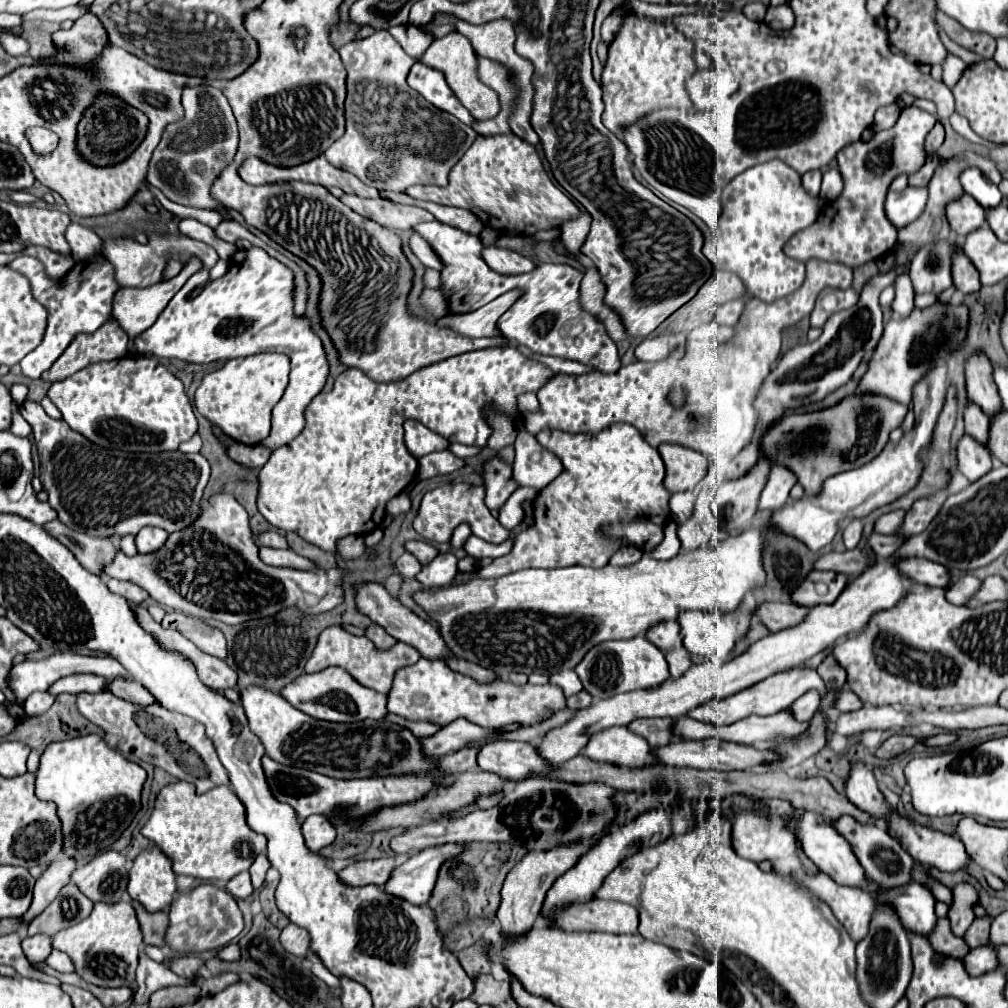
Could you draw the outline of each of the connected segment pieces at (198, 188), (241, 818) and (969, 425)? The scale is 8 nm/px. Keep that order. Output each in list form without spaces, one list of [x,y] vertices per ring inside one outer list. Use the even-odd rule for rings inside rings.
[[[210,85],[186,87],[182,93],[182,105],[186,115],[164,129],[158,147],[152,153],[148,163],[148,183],[158,187],[170,201],[200,209],[222,207],[218,201],[212,201],[210,187],[212,181],[222,173],[238,147],[238,127],[228,105],[228,99],[222,91]]]
[[[186,781],[164,785],[140,833],[174,863],[176,875],[190,875],[204,881],[230,881],[234,875],[248,871],[254,857],[266,849],[264,835],[248,827],[242,801],[238,801],[236,793],[226,785],[210,789],[204,795],[196,795]]]
[[[966,401],[966,409],[964,409],[964,425],[966,425],[966,433],[976,437],[980,443],[986,445],[986,433],[988,433],[988,417],[984,415],[984,411],[972,401]]]

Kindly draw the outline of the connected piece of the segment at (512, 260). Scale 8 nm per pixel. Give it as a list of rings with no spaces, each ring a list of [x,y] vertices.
[[[486,247],[482,251],[482,257],[490,265],[492,271],[502,273],[502,275],[520,275],[536,267],[528,257],[520,253],[512,253],[508,249],[500,249],[500,247]]]

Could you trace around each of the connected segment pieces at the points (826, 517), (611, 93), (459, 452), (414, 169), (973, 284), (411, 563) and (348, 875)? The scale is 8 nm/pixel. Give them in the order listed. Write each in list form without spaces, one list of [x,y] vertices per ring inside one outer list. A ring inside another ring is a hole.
[[[936,363],[912,387],[912,405],[914,405],[916,423],[914,423],[914,429],[900,439],[898,447],[892,447],[888,443],[884,447],[884,451],[874,461],[870,461],[868,465],[852,469],[852,471],[844,471],[844,473],[838,473],[838,475],[832,475],[830,479],[826,479],[820,495],[804,497],[804,499],[786,503],[784,507],[780,507],[774,513],[772,523],[780,531],[784,531],[788,535],[794,535],[802,543],[806,543],[812,551],[818,551],[820,547],[824,547],[824,545],[828,545],[832,541],[840,521],[854,519],[854,517],[864,519],[876,507],[888,505],[890,501],[894,501],[898,497],[902,497],[904,493],[908,493],[916,485],[916,481],[920,479],[922,465],[920,465],[918,453],[932,439],[932,431],[934,431],[936,419],[940,415],[940,409],[944,405],[944,397],[946,397],[946,365]]]
[[[632,17],[632,21],[628,21],[624,29],[620,29],[620,37],[608,47],[608,63],[602,73],[602,89],[606,105],[606,111],[602,115],[604,125],[618,135],[618,129],[622,129],[622,125],[630,125],[630,121],[640,119],[640,115],[650,113],[652,109],[692,107],[688,93],[684,89],[684,81],[696,71],[696,63],[690,57],[692,49],[694,45],[682,33],[676,33],[676,29],[672,29],[670,25],[656,25],[656,21],[648,17]]]
[[[450,443],[450,445],[448,445],[448,451],[452,451],[456,457],[466,459],[466,457],[476,455],[476,453],[480,451],[480,447],[468,447],[468,445],[460,445],[460,443]]]
[[[375,31],[364,41],[350,41],[338,49],[348,71],[346,87],[346,133],[324,153],[328,161],[354,173],[378,191],[406,191],[410,185],[448,185],[452,167],[462,159],[476,139],[476,131],[428,105],[406,85],[406,75],[416,59],[404,53],[388,31]]]
[[[956,251],[952,255],[952,281],[954,287],[962,293],[976,293],[980,289],[976,267],[968,261],[968,257],[962,251]]]
[[[404,553],[398,557],[396,561],[396,571],[402,575],[402,577],[416,577],[416,573],[420,573],[422,565],[418,563],[418,559],[410,553]]]
[[[394,857],[390,859],[376,859],[376,861],[356,861],[342,871],[338,871],[338,877],[344,885],[350,887],[364,887],[364,885],[384,885],[396,867]]]

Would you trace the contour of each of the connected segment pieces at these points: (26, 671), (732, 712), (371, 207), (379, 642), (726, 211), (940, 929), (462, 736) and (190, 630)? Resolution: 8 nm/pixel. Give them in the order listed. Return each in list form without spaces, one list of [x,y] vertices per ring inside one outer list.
[[[58,651],[50,657],[40,659],[40,661],[24,661],[24,663],[14,665],[10,675],[8,675],[8,685],[10,685],[10,689],[16,691],[16,697],[20,701],[24,701],[34,691],[46,691],[60,677],[66,677],[66,675],[72,675],[72,673],[94,673],[94,675],[100,675],[104,679],[116,679],[116,677],[130,679],[130,673],[114,657],[108,657],[108,655],[78,655],[78,653]]]
[[[790,669],[786,673],[780,673],[780,675],[774,675],[774,677],[768,677],[736,695],[730,695],[730,697],[724,697],[724,699],[712,699],[712,701],[706,701],[702,703],[700,707],[692,709],[688,713],[688,717],[696,719],[696,721],[704,721],[704,723],[712,723],[712,725],[730,725],[738,719],[744,719],[744,717],[750,717],[750,715],[772,715],[772,713],[778,713],[786,707],[790,707],[800,695],[804,695],[808,689],[818,689],[821,697],[826,692],[826,686],[824,681],[820,679],[820,675],[814,671],[814,669]]]
[[[342,195],[340,201],[356,211],[358,215],[380,223],[382,227],[388,229],[412,229],[418,223],[432,221],[432,215],[420,207],[410,207],[410,205],[400,205],[386,201],[382,197],[376,199],[364,199],[364,197],[352,197],[352,195]]]
[[[370,625],[370,627],[366,629],[366,637],[368,637],[368,639],[376,645],[376,649],[380,649],[380,651],[390,649],[390,647],[396,645],[396,639],[390,637],[388,633],[384,633],[384,629],[380,629],[378,625]]]
[[[782,161],[754,165],[734,177],[722,193],[720,227],[714,233],[720,269],[736,273],[748,293],[762,301],[776,301],[794,293],[804,283],[804,263],[782,253],[784,243],[818,217],[820,201],[802,187],[802,177]]]
[[[942,919],[936,921],[934,929],[928,933],[928,941],[932,945],[932,949],[944,957],[954,957],[954,959],[964,959],[966,953],[970,951],[968,945],[956,937],[952,931],[950,931],[950,923]]]
[[[454,721],[452,725],[442,727],[430,739],[422,739],[420,745],[422,745],[422,753],[426,757],[436,759],[436,757],[442,757],[444,753],[462,749],[468,741],[486,739],[486,737],[494,737],[494,731],[480,729],[478,725],[468,725],[468,721]]]
[[[166,613],[166,617],[162,619],[162,627],[176,629],[186,639],[190,639],[200,651],[218,659],[226,659],[226,639],[220,629],[210,627],[208,623],[188,617],[184,613]]]

